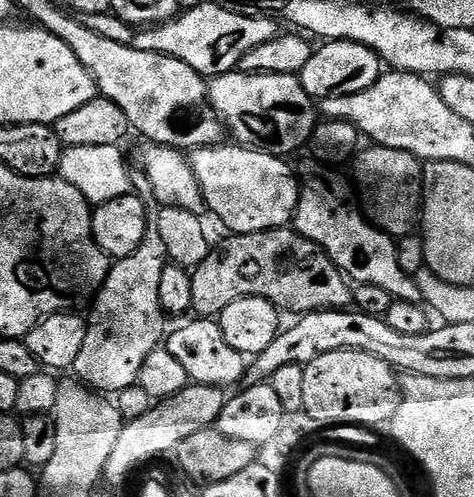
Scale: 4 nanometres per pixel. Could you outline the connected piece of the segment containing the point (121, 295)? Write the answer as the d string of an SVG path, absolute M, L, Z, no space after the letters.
M134 166L130 170L129 185L143 201L150 217L147 231L135 253L116 260L110 266L108 277L92 300L94 303L86 324L87 336L71 368L79 381L103 395L116 395L134 386L139 369L143 367L148 354L158 350L167 331L167 319L159 305L160 278L169 259L156 218L161 206L141 166Z

